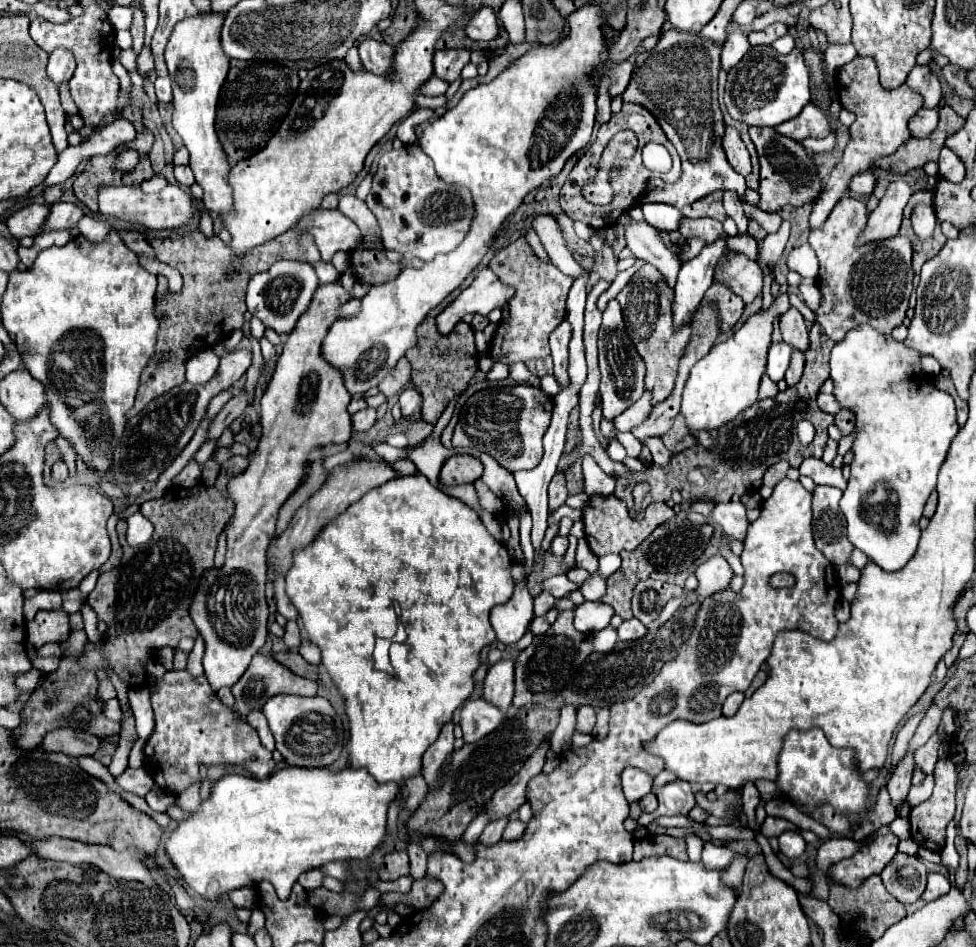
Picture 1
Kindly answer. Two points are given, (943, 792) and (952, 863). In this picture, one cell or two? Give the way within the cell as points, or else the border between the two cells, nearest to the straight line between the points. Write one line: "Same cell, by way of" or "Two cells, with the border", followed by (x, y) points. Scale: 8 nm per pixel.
Two cells, with the border (940, 852), (941, 848), (946, 844), (947, 826), (950, 823), (950, 821), (952, 821), (952, 819), (954, 818)

